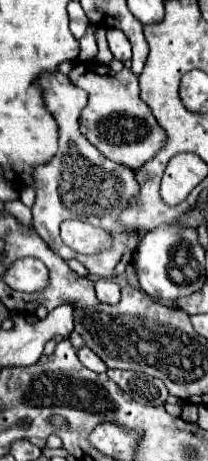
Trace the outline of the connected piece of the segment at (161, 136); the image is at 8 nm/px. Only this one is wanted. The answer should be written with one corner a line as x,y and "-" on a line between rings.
76,63
68,79
88,91
88,105
80,117
80,129
86,139
92,141
106,157
118,161
130,169
140,169
146,161
158,153
166,143
166,133
158,125
156,117
152,115
150,107
138,95
138,77
132,69
122,69
120,73
112,73
110,69
100,69
102,65
90,63

